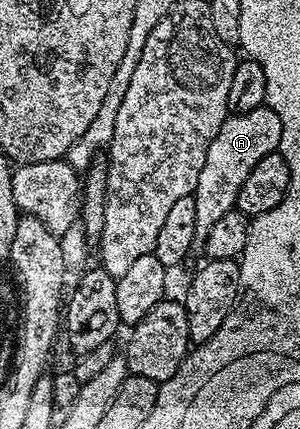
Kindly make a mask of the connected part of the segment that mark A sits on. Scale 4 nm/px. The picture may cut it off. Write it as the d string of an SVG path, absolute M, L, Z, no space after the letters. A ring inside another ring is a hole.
M267 105L250 109L250 113L229 114L222 129L218 129L218 137L214 137L210 149L206 149L206 165L202 165L202 174L198 177L194 201L197 240L203 241L209 229L235 208L238 189L242 189L250 169L254 169L262 157L280 151L283 141L284 119Z

